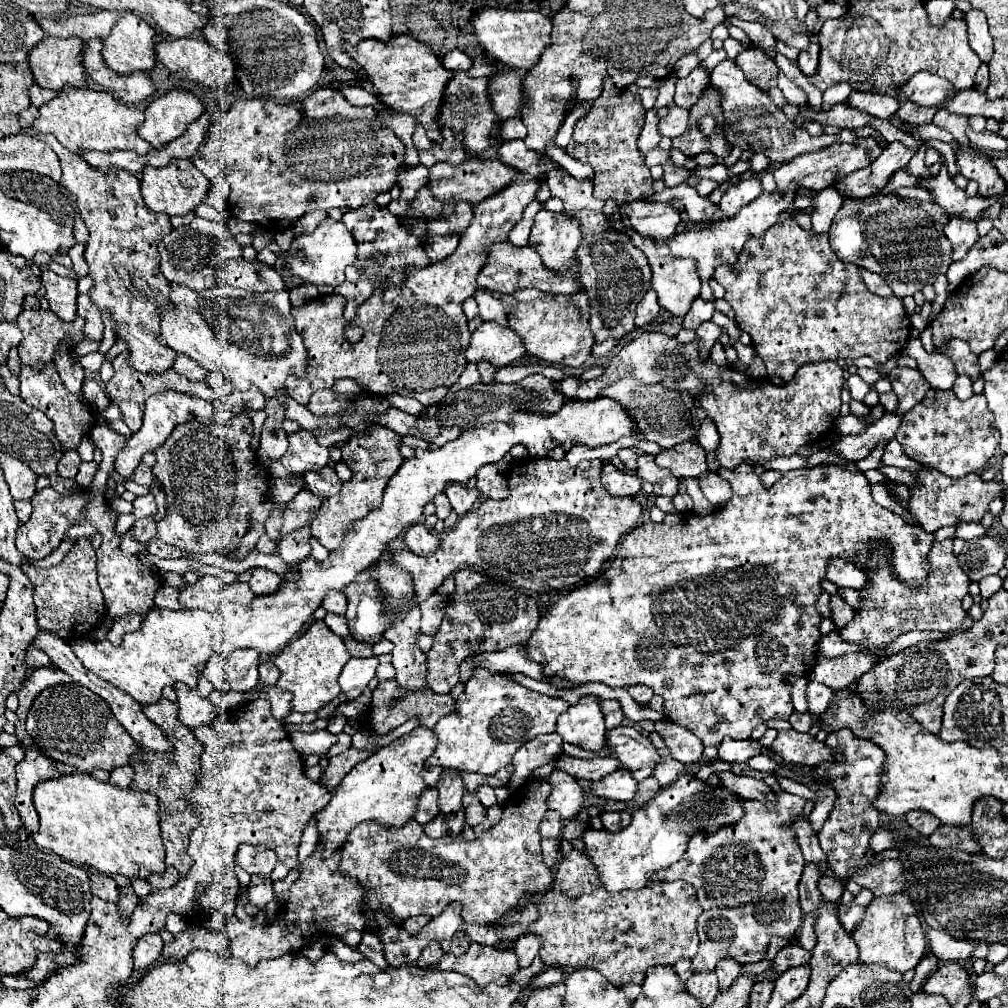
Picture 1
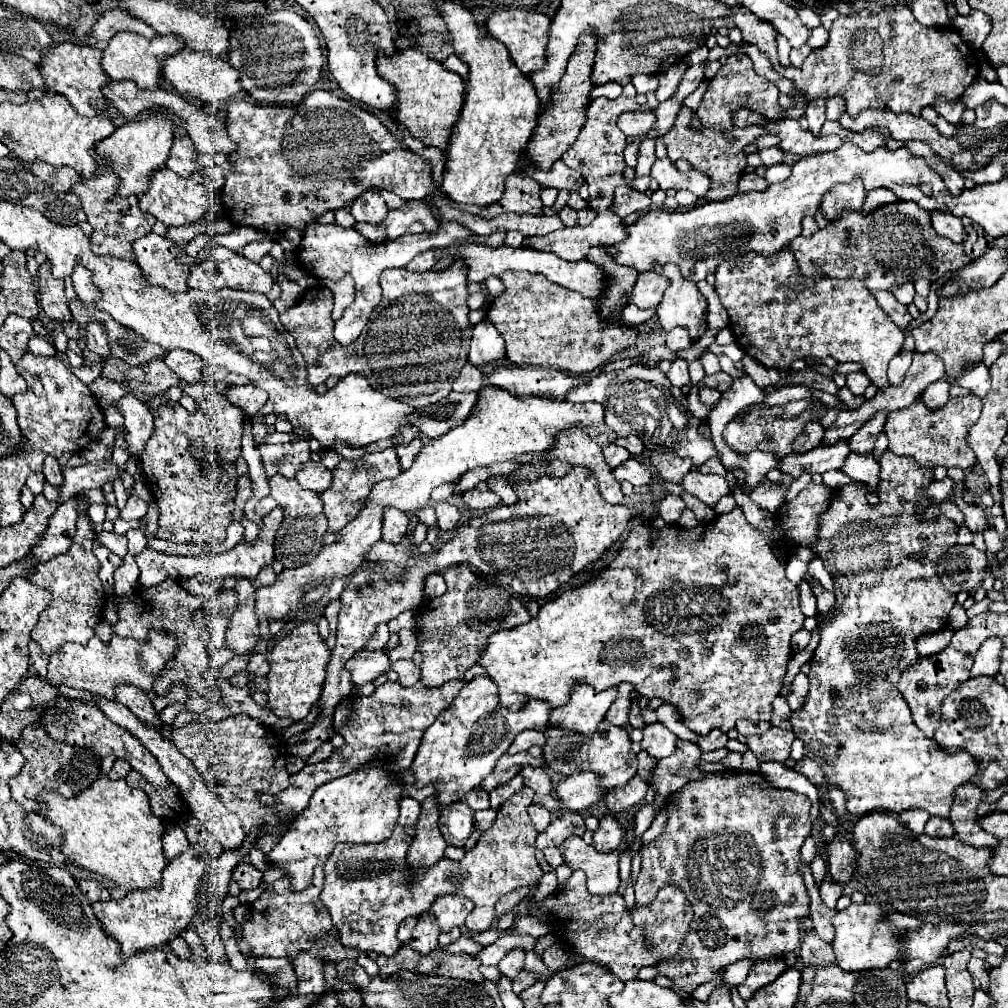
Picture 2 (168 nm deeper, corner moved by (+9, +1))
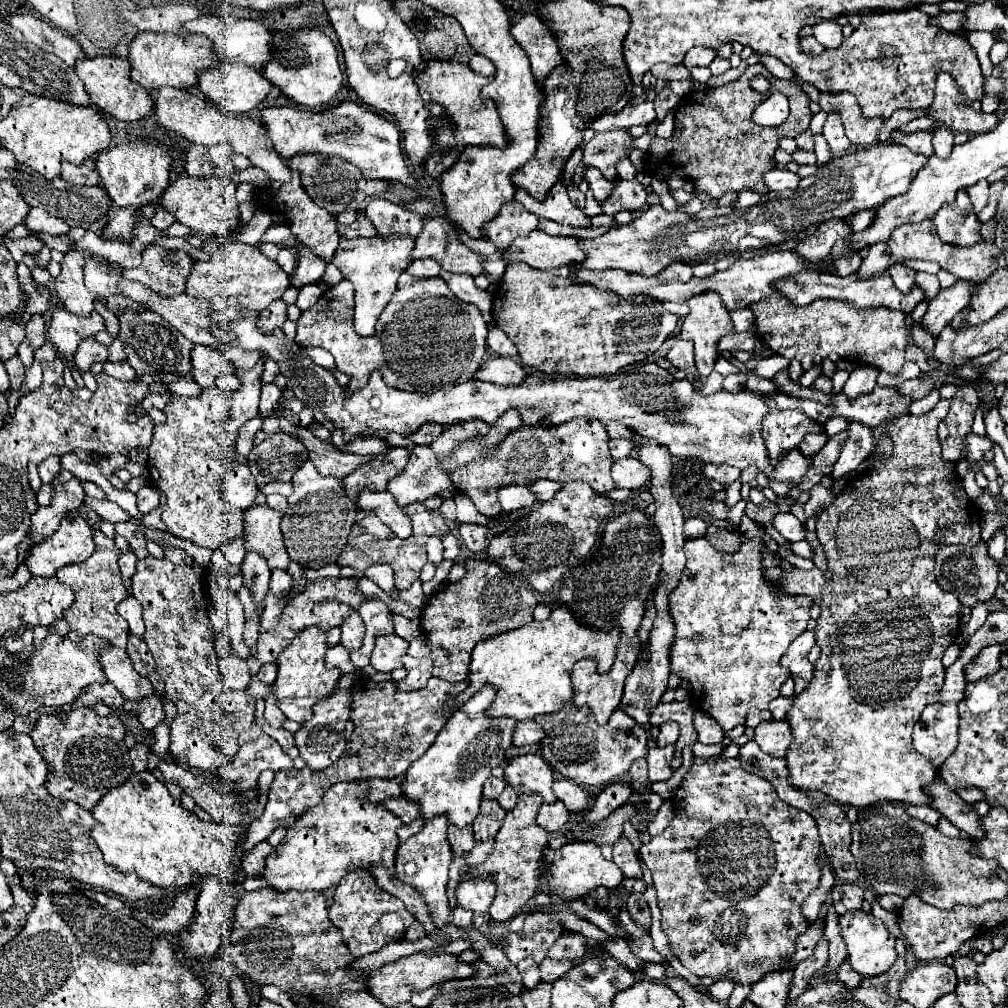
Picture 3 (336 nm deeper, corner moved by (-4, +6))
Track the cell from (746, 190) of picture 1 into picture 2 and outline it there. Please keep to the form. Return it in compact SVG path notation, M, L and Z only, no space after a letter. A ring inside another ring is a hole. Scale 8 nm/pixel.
M746 173L738 181L738 195L750 193L750 191L764 191L766 187L768 187L768 183L762 177L758 177L754 173Z

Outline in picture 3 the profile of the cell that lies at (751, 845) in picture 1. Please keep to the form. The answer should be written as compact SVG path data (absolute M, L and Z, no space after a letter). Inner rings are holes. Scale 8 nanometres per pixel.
M725 756L693 758L693 766L683 776L681 786L675 792L673 804L675 804L675 818L659 836L655 836L649 844L641 848L641 858L653 874L653 886L657 890L657 904L663 916L661 924L663 924L665 934L669 936L671 948L675 950L679 962L685 968L689 968L695 976L709 976L713 980L727 978L727 980L733 980L735 984L753 984L753 982L759 982L769 970L789 968L791 954L795 952L795 942L809 926L809 922L801 914L801 902L819 886L819 878L821 878L819 856L823 854L823 850L821 850L821 840L819 840L815 820L807 812L781 802L777 794L773 794L773 788L769 786L769 782L741 770L739 758L725 758Z

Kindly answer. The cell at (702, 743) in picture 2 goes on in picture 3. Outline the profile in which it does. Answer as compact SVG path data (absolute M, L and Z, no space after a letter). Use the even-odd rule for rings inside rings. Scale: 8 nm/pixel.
M701 710L695 712L693 724L695 724L695 730L697 730L697 740L701 744L719 744L725 738L721 726L709 714L705 714Z

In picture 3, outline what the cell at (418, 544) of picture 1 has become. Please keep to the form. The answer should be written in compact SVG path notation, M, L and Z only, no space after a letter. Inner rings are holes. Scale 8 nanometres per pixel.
M361 490L357 496L357 506L359 510L365 512L375 512L377 518L391 530L395 532L399 538L409 538L411 534L411 526L409 526L409 518L405 518L403 510L395 504L391 492L383 490L383 492L371 492L371 490Z

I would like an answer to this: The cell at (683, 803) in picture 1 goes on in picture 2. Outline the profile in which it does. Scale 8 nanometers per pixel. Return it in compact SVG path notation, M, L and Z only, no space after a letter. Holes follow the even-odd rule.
M570 835L562 845L560 851L564 861L572 869L582 869L588 877L588 891L594 895L610 895L616 893L620 887L620 873L618 873L618 859L620 851L600 853L594 845L586 845L582 837Z

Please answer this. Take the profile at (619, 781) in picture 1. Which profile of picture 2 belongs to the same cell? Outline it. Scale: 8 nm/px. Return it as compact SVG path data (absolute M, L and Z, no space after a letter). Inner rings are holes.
M592 771L574 773L556 785L558 799L570 811L584 811L598 803L606 793L608 789L602 787L602 777Z

